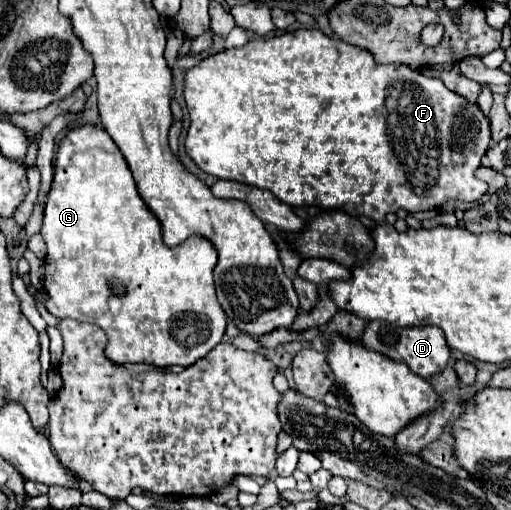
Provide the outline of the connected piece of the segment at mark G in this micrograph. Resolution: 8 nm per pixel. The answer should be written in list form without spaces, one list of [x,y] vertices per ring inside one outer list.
[[[82,125],[60,141],[54,181],[44,207],[42,237],[48,245],[42,281],[48,293],[48,313],[58,319],[70,317],[98,325],[108,337],[104,355],[112,363],[190,367],[222,341],[226,315],[216,299],[212,279],[218,261],[216,249],[202,237],[190,237],[174,249],[162,243],[158,219],[138,195],[126,159],[104,129]]]

